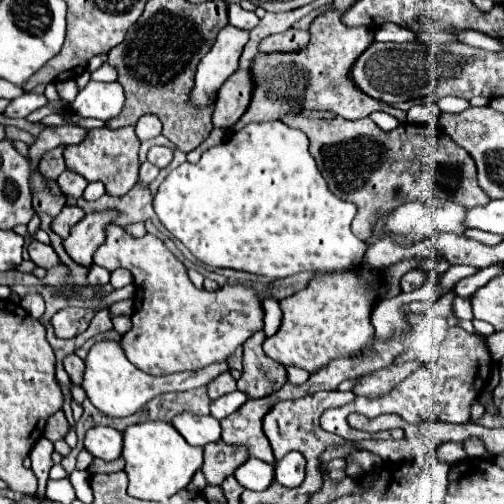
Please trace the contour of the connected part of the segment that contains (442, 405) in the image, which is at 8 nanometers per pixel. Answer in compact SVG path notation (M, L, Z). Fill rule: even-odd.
M430 323L422 331L417 328L411 330L410 334L415 334L416 337L415 350L410 348L398 356L398 358L402 358L400 363L417 359L420 362L420 368L416 372L412 372L408 378L404 378L390 394L386 394L382 398L374 398L372 400L372 398L358 396L354 402L346 404L346 406L326 410L322 414L322 428L326 432L334 432L334 434L338 434L342 438L348 438L348 440L364 440L364 438L398 440L398 438L404 436L402 428L376 432L376 434L358 432L358 430L348 426L346 416L352 414L352 412L364 414L368 418L376 418L380 414L400 414L410 424L422 424L422 422L428 422L428 420L452 422L452 424L468 422L470 420L470 408L472 408L474 400L480 396L480 392L486 388L486 382L488 382L488 376L490 376L492 356L490 356L490 348L488 348L486 336L470 334L470 332L462 330L460 326L452 326L448 330L448 334L456 334L456 344L454 344L454 354L452 354L452 350L450 350L449 354L448 349L442 349L442 345L437 345L437 340L428 340L430 338L428 327L431 327Z

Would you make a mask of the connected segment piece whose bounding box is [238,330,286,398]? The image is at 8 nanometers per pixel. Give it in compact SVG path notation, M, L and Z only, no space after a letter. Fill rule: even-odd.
M254 332L242 346L244 346L244 370L238 378L238 388L250 392L250 398L262 398L286 382L286 370L282 364L268 358L262 350L264 332Z

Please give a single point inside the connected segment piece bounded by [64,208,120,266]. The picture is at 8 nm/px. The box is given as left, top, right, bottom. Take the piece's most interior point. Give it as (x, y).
(85, 237)

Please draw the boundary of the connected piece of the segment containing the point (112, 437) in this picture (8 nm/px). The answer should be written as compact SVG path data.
M94 426L86 432L84 446L102 460L114 460L122 454L122 432L110 426Z

